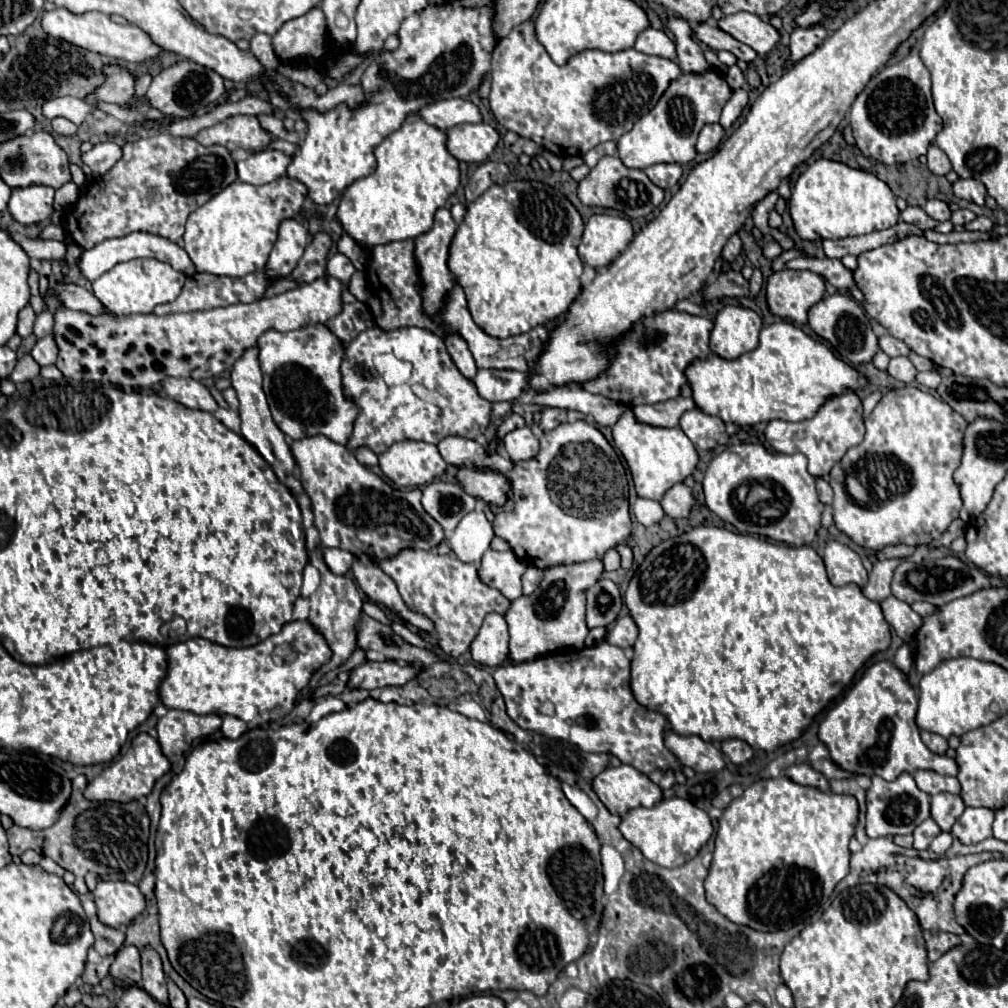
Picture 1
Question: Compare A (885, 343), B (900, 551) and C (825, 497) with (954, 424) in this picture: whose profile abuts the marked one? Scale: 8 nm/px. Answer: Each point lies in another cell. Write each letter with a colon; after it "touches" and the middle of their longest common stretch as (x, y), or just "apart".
A: apart
B: touches (895, 545)
C: touches (832, 492)

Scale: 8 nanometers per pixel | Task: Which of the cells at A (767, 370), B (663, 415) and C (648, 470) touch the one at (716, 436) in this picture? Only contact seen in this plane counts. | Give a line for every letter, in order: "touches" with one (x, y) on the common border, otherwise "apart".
A: touches (709, 414)
B: touches (684, 413)
C: touches (689, 439)

